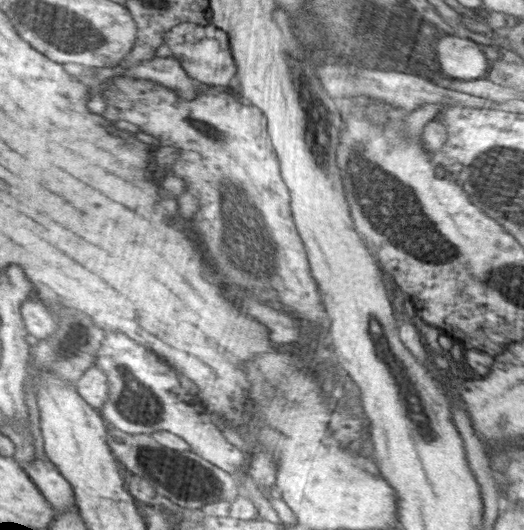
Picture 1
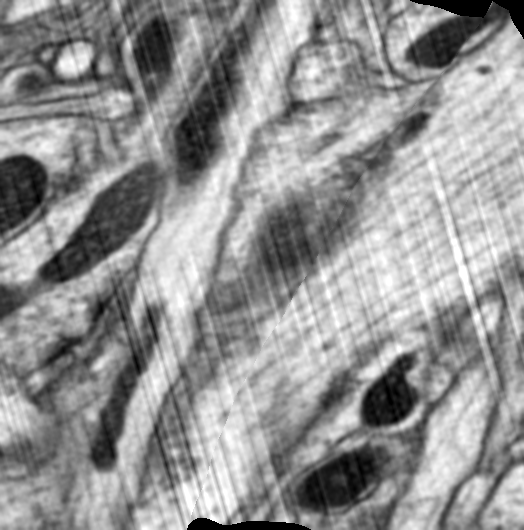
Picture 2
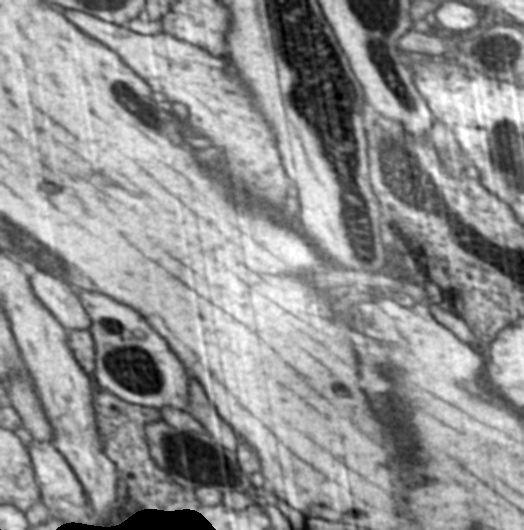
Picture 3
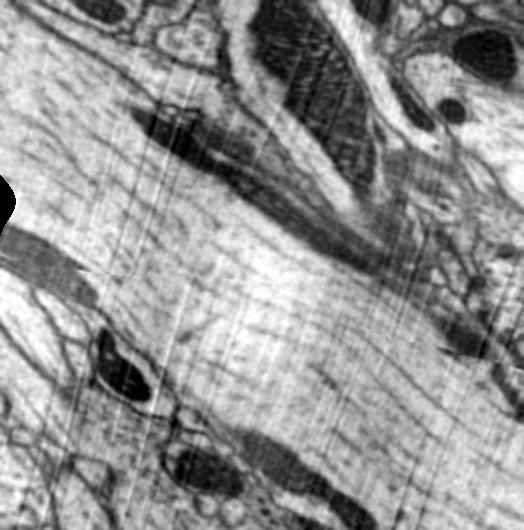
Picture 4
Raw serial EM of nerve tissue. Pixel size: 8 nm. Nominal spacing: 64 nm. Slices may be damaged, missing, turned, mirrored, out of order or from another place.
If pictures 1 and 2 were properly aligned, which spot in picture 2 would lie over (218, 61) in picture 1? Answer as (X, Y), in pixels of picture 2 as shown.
(304, 77)

